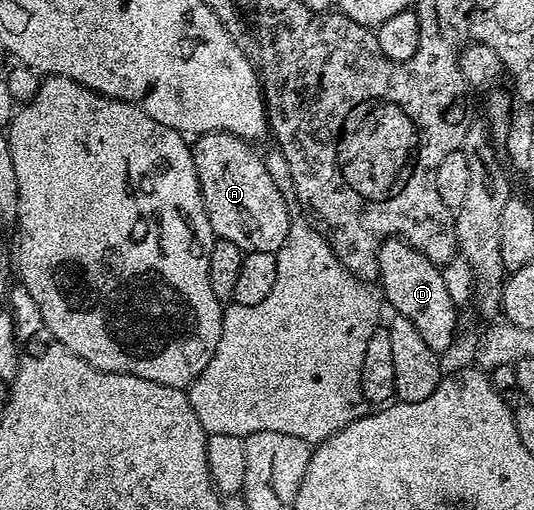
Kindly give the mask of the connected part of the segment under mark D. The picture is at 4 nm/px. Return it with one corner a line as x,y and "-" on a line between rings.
392,238
390,240
387,240
383,243
381,246
381,250
379,251
379,279
378,283
380,285
383,284
383,292
382,295
385,297
387,295
387,300
389,303
392,304
393,307
395,307
394,311
398,313
398,315
404,316
405,318
409,318
409,322
413,322
414,328
418,330
421,334
421,339
426,342
426,344
429,346
429,350
433,350
434,352
438,352
440,354
446,354
447,351
451,348
451,343
455,340
455,327
459,324
459,316
457,313
455,313
455,300
453,297
451,297
451,288
449,285
447,285
447,280
445,277
442,276
440,265
437,265
432,262
429,258
425,258
425,254
421,254
418,252
416,248
414,248
413,245
407,244
404,242
404,240
398,239
398,238

